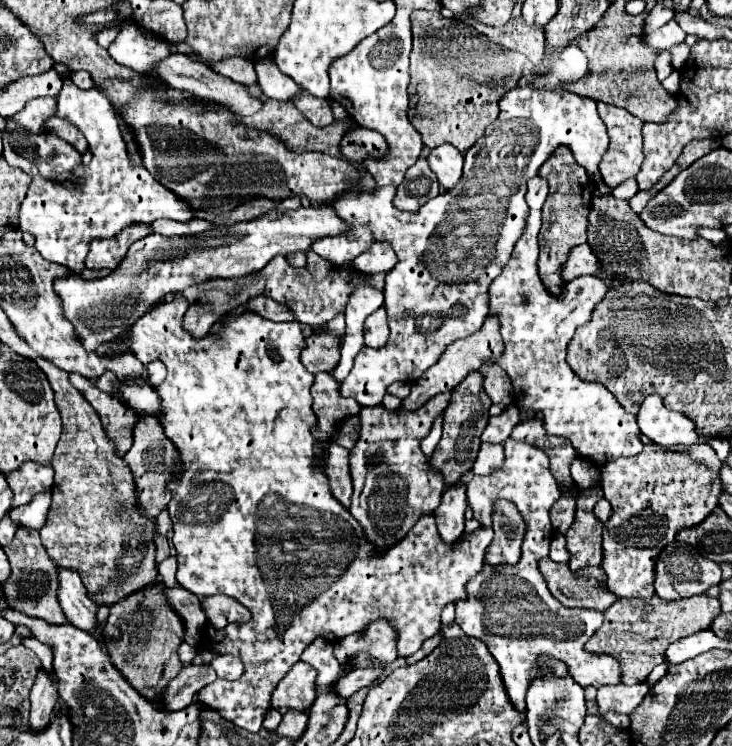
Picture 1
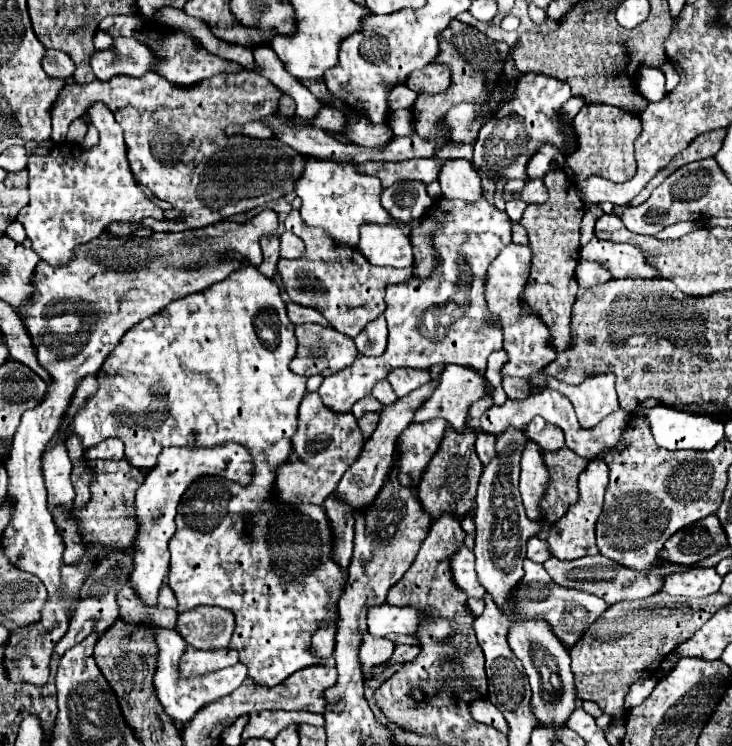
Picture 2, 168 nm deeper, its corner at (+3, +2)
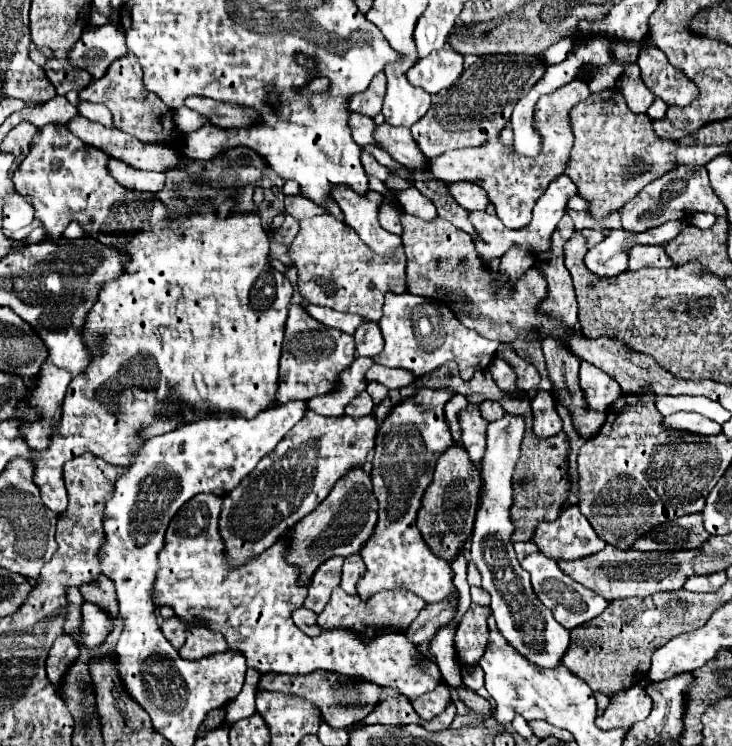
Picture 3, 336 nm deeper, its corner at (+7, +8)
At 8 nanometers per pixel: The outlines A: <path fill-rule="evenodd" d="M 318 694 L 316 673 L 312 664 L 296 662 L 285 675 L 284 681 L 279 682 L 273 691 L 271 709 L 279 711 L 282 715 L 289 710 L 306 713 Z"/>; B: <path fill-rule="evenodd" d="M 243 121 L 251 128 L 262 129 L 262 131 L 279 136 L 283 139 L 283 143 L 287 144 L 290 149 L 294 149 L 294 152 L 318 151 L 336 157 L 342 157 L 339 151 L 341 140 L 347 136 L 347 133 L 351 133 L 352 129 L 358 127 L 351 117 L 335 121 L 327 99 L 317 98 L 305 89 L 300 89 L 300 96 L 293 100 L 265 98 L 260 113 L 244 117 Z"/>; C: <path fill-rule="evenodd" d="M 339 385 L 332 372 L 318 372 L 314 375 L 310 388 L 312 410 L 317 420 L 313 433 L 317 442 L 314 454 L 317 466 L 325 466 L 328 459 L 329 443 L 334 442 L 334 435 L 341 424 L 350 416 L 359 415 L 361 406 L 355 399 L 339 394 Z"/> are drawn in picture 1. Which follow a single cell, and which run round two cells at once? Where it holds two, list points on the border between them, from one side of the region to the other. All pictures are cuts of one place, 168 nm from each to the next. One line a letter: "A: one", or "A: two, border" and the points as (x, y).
A: one
B: two, border (293, 100), (294, 106), (316, 127), (323, 127), (334, 121)
C: one

